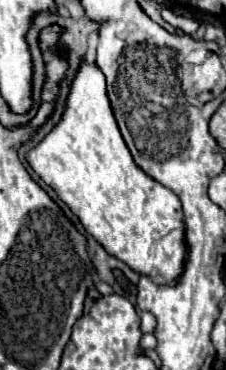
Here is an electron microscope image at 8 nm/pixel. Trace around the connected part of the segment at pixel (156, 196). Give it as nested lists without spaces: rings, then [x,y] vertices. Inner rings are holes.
[[[88,63],[80,67],[60,125],[28,151],[26,159],[110,255],[158,285],[180,281],[188,255],[182,203],[172,189],[148,177],[134,163],[110,109],[106,79],[98,67]]]

